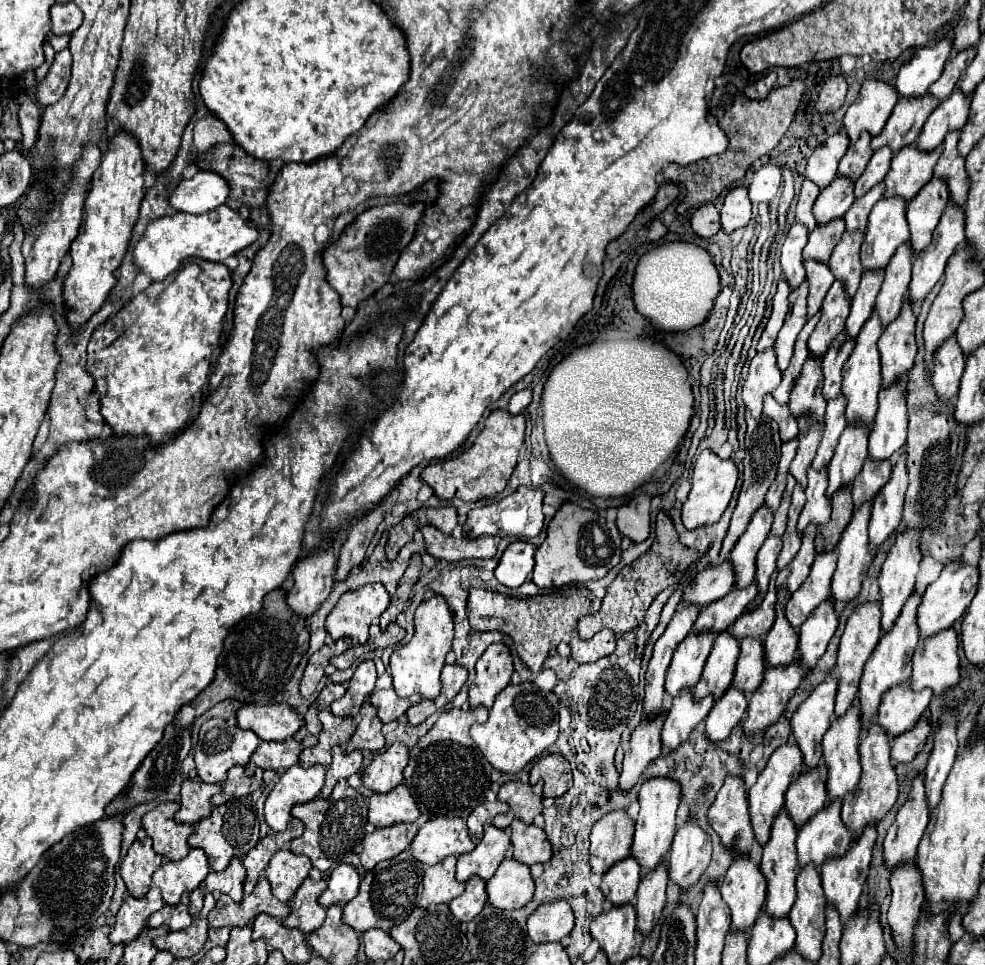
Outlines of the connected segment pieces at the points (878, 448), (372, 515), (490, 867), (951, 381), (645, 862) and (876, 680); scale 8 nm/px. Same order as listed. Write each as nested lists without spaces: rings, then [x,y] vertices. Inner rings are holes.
[[[895,383],[879,391],[879,411],[869,433],[869,459],[883,461],[899,451],[907,437],[905,391]]]
[[[385,499],[349,529],[347,541],[339,551],[339,563],[337,563],[337,575],[335,575],[337,581],[343,581],[349,575],[349,571],[353,567],[359,567],[361,561],[365,559],[365,551],[371,543],[371,537],[377,531],[379,523],[383,521],[383,505],[385,505]]]
[[[485,825],[481,843],[471,853],[465,853],[457,859],[457,881],[467,881],[473,875],[479,875],[483,881],[491,879],[499,863],[507,857],[509,847],[511,839],[503,829]]]
[[[955,337],[947,339],[935,353],[933,361],[933,387],[941,401],[949,401],[959,391],[959,379],[965,369],[965,355]]]
[[[661,777],[645,781],[639,791],[641,811],[639,811],[639,817],[635,823],[635,839],[631,845],[631,857],[637,859],[643,873],[651,873],[667,857],[667,851],[673,843],[673,835],[677,831],[675,815],[677,815],[677,807],[679,807],[679,793],[681,793],[679,783],[675,783],[671,779],[661,779]]]
[[[919,593],[909,597],[909,601],[905,603],[895,627],[879,639],[871,659],[867,661],[867,665],[863,669],[863,677],[861,677],[861,685],[859,685],[863,731],[867,731],[873,725],[873,719],[877,715],[877,707],[881,705],[881,695],[885,691],[889,691],[889,687],[903,685],[903,683],[911,681],[911,659],[913,659],[913,651],[919,643],[919,629],[917,629],[917,623],[915,623],[917,605],[919,605]]]

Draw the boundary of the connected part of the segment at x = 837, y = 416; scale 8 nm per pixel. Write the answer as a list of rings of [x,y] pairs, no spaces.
[[[839,395],[833,401],[827,401],[827,413],[825,413],[825,429],[823,429],[823,437],[817,449],[817,457],[813,461],[813,467],[817,467],[817,471],[823,471],[829,465],[829,459],[833,459],[833,451],[839,443],[839,437],[843,433],[843,429],[847,427],[845,421],[845,399],[843,395]]]

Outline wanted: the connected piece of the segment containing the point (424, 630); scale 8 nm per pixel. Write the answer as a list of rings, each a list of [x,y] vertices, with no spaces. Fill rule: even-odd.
[[[441,595],[431,597],[429,601],[423,601],[415,611],[415,635],[409,643],[401,645],[391,653],[391,675],[393,675],[393,687],[397,695],[409,697],[413,693],[421,693],[423,697],[437,697],[441,691],[439,673],[445,665],[445,655],[451,649],[453,641],[453,615]]]

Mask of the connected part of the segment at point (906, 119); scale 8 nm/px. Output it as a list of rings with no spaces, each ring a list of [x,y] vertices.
[[[923,95],[921,99],[899,99],[881,135],[871,139],[871,149],[891,147],[897,153],[909,143],[915,143],[927,117],[937,105],[939,101],[931,95]]]

